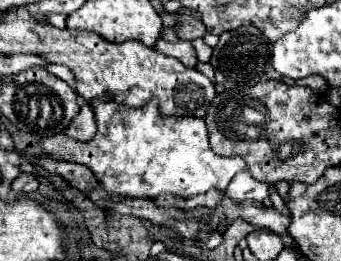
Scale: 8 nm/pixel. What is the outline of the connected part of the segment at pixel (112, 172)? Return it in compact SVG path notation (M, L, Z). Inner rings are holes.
M92 102L90 106L98 122L98 132L90 142L76 142L64 134L58 134L52 138L44 138L40 142L40 148L54 160L70 160L88 166L102 188L108 192L108 196L158 198L160 194L172 194L178 198L192 198L198 194L206 194L212 188L226 192L230 180L238 172L248 170L242 156L224 158L212 152L206 122L200 118L160 118L156 102L150 102L142 108L128 108L116 102Z

